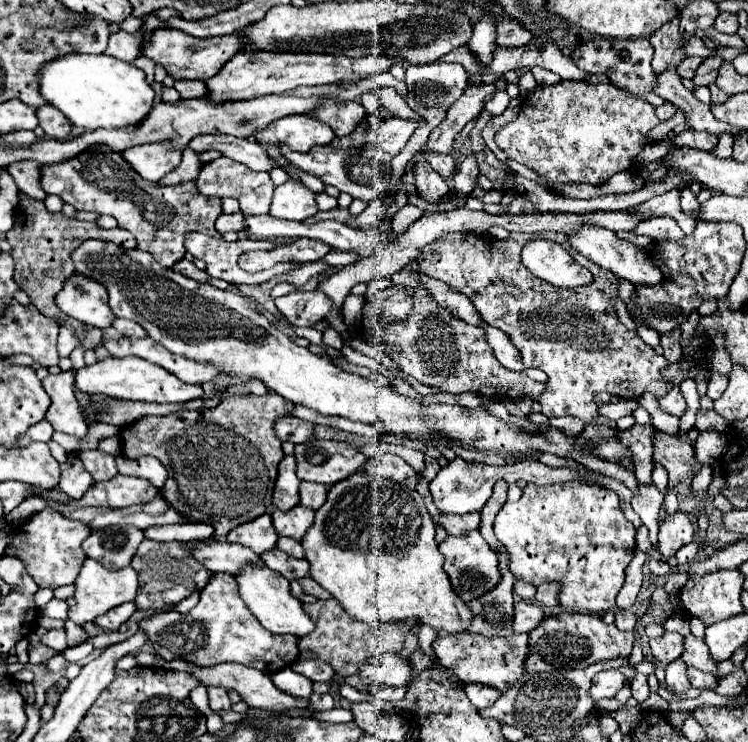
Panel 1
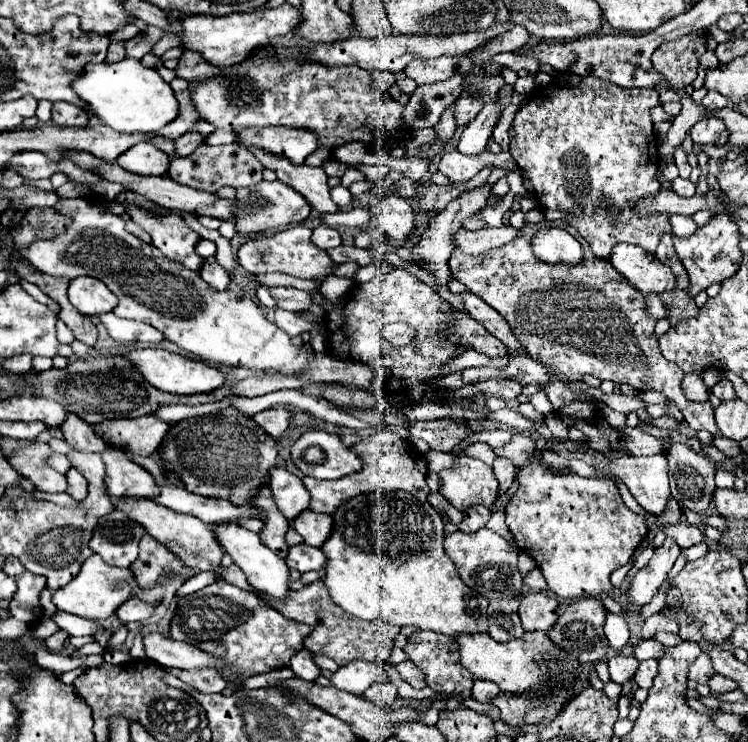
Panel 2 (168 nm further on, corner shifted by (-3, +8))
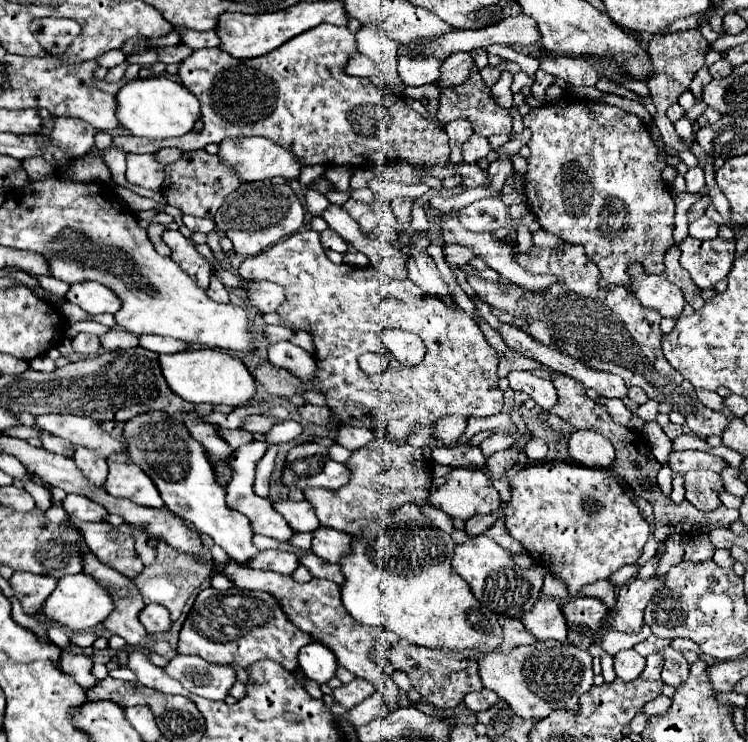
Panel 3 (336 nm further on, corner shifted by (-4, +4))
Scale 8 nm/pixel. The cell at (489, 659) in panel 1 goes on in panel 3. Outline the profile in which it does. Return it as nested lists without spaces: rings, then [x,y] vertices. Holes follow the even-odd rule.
[[[536,641],[510,653],[478,655],[480,677],[486,689],[498,693],[522,719],[540,721],[554,709],[578,709],[578,699],[592,687],[592,657],[588,651],[558,641]]]

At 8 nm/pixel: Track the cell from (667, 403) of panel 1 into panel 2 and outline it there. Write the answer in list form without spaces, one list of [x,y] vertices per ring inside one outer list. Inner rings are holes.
[[[685,375],[683,393],[689,401],[707,401],[707,397],[709,397],[709,389],[705,387],[705,383],[699,375]]]

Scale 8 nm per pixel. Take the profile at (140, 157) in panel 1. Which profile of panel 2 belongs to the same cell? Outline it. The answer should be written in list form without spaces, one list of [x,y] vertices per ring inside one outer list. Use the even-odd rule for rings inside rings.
[[[137,143],[121,157],[117,157],[117,163],[123,169],[129,169],[131,173],[143,173],[143,175],[161,175],[169,169],[169,157],[161,149],[157,149],[153,143]]]

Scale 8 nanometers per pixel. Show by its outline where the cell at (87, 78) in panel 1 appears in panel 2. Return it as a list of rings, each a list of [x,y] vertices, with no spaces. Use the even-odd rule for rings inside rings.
[[[125,57],[121,61],[89,63],[73,81],[73,91],[83,101],[85,111],[97,117],[103,125],[125,133],[151,133],[165,127],[177,115],[177,99],[169,83],[165,83],[155,69],[145,67],[139,59]]]

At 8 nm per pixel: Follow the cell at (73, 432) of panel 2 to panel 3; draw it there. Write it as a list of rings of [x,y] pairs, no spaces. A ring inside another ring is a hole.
[[[76,447],[76,455],[74,455],[74,463],[78,463],[78,469],[84,473],[84,477],[102,487],[106,483],[106,477],[108,477],[108,465],[106,465],[106,459],[98,457],[94,451],[90,449],[80,449]]]

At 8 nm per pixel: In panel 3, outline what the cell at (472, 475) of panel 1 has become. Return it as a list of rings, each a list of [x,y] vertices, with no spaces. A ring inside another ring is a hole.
[[[452,469],[444,477],[436,477],[430,485],[430,495],[426,499],[432,507],[444,511],[452,519],[468,521],[474,515],[496,513],[500,509],[500,495],[492,485],[492,479],[480,469]]]

